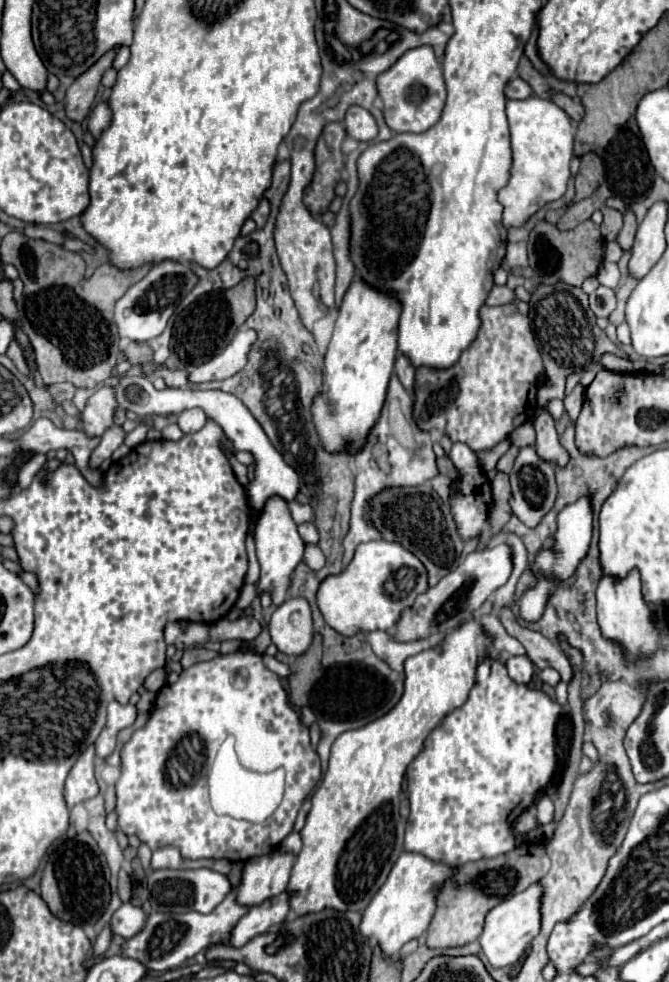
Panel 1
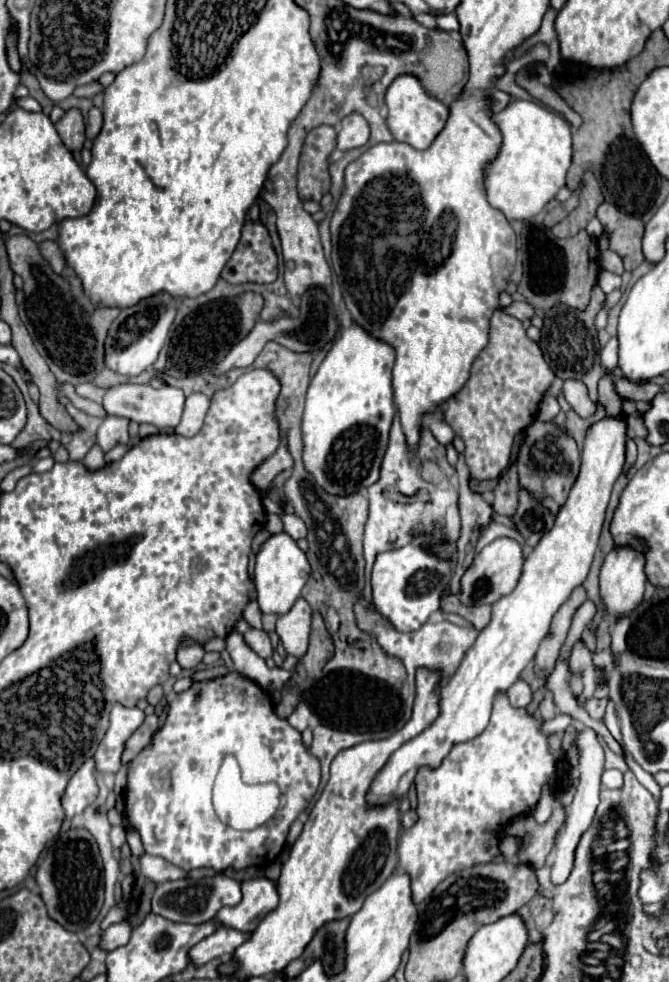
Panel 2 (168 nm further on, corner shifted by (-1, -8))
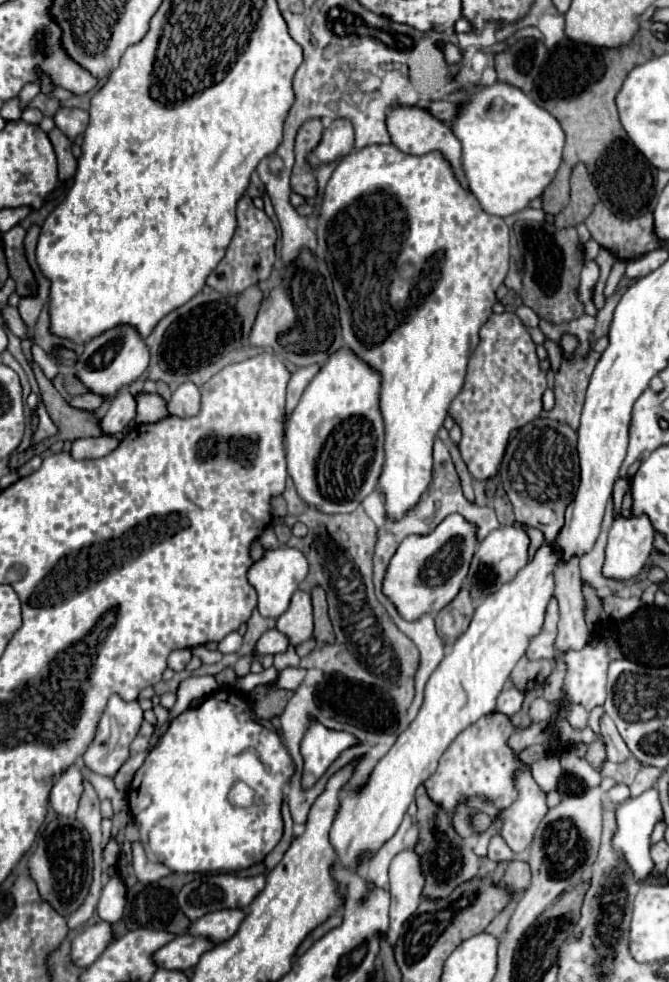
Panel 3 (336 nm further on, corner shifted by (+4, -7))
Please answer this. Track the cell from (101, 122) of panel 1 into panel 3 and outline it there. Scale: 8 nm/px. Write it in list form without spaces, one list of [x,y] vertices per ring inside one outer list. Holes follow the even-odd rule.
[[[59,109],[55,113],[55,125],[71,139],[85,133],[87,121],[89,121],[89,113],[83,109]]]

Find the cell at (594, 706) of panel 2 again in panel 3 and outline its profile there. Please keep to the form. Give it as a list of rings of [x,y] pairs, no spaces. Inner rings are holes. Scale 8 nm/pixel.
[[[603,715],[599,719],[599,727],[601,727],[601,735],[603,735],[603,741],[605,741],[605,749],[607,749],[607,759],[609,761],[625,761],[631,757],[627,745],[623,743],[623,739],[619,737],[617,729],[615,729],[615,723],[611,721],[611,717]]]

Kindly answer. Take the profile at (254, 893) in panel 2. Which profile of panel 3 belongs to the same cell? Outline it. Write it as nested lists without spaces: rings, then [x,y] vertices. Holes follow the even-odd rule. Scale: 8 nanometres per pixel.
[[[221,909],[215,913],[207,913],[205,917],[191,923],[191,935],[209,937],[215,943],[227,941],[239,929],[239,921],[243,921],[243,909]]]

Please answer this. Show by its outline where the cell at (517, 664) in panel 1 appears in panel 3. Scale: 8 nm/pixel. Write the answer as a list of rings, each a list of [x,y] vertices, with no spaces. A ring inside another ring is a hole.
[[[509,687],[505,691],[501,691],[501,695],[497,697],[497,711],[505,713],[505,715],[515,715],[523,705],[523,691]]]

